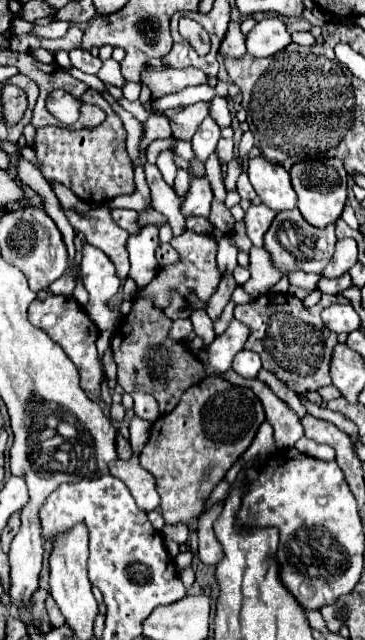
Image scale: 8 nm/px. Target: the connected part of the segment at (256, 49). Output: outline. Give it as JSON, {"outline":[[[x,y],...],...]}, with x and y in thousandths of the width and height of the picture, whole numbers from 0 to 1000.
{"outline":[[[745,25],[745,28],[712,31],[679,50],[674,75],[679,75],[679,84],[707,88],[707,91],[729,91],[729,88],[745,88],[745,84],[778,78],[795,66],[800,63],[784,47],[784,38],[767,28]]]}

